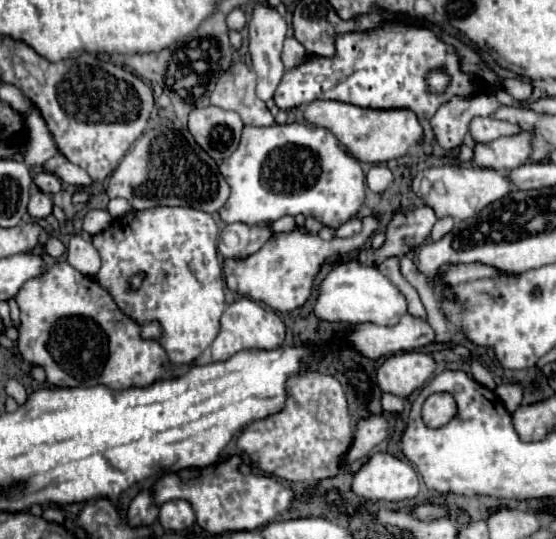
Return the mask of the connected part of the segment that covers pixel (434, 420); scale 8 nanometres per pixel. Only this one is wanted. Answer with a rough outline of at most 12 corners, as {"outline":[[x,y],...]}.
{"outline":[[433,394],[423,404],[427,426],[443,426],[455,414],[451,394]]}

